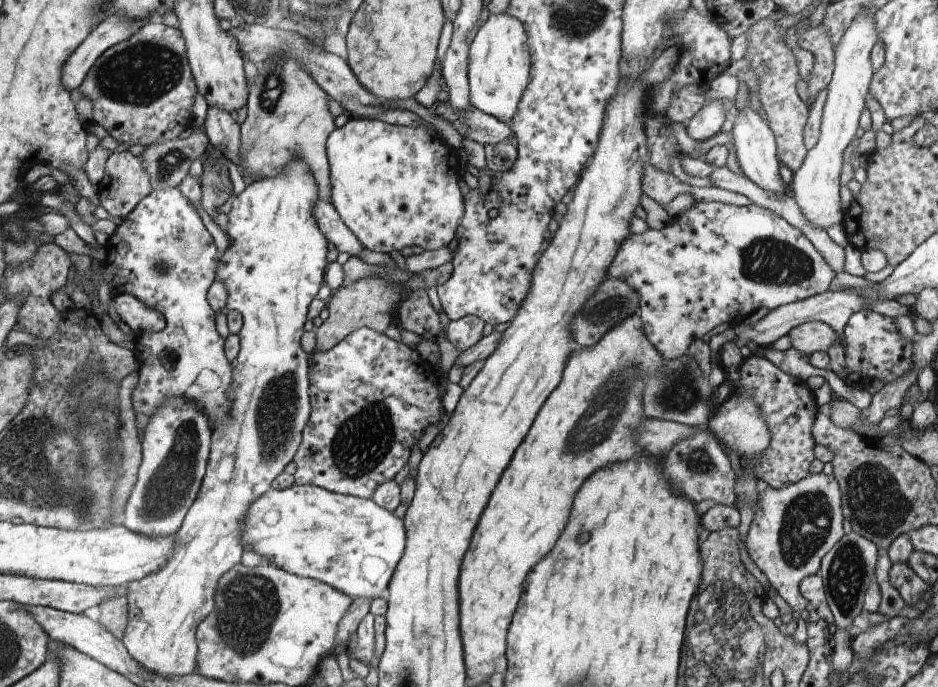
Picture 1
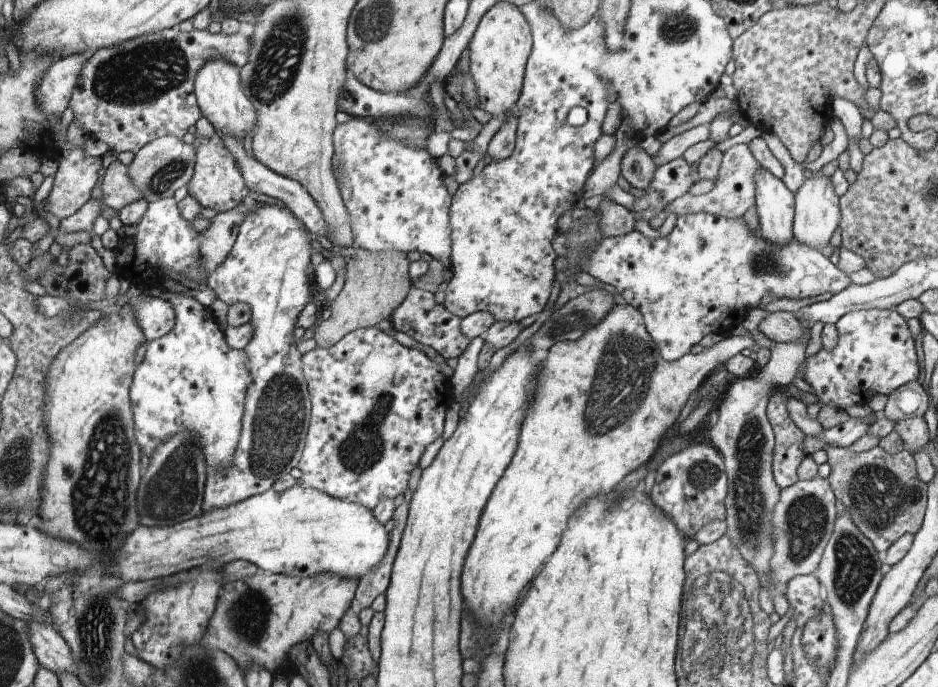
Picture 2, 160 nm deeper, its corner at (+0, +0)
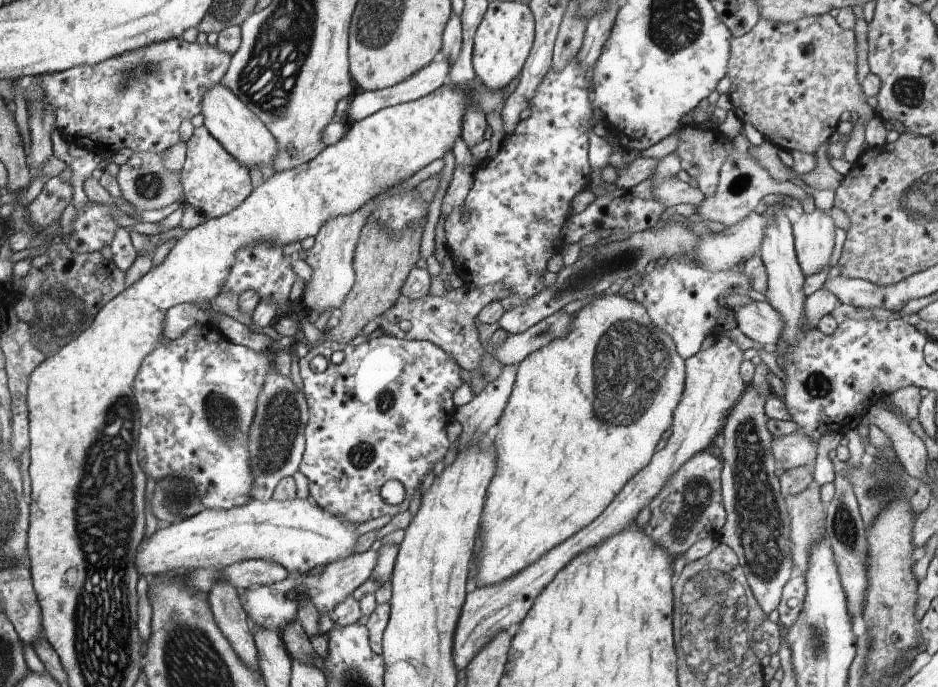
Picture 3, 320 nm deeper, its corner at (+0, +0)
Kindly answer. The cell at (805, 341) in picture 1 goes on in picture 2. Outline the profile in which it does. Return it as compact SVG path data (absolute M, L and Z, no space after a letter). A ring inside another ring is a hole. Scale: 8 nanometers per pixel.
M789 311L767 313L758 324L758 331L775 343L797 341L798 339L803 339L804 337L807 338L807 341L810 339L810 329L804 329L799 323L797 316Z

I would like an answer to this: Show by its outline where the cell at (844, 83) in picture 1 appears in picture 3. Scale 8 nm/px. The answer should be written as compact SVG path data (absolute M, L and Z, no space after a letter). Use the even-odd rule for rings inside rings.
M818 209L812 214L804 212L791 227L797 261L805 276L818 274L824 268L831 268L830 256L834 252L837 227L830 214Z

